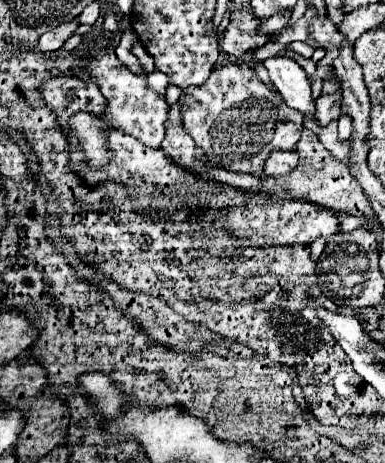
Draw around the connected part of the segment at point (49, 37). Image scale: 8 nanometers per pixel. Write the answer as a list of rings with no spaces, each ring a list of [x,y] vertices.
[[[73,18],[73,20],[69,20],[69,22],[63,22],[63,24],[51,28],[49,32],[45,32],[45,34],[41,36],[37,48],[39,48],[41,52],[59,50],[59,48],[75,34],[77,28],[79,28],[79,18]]]

